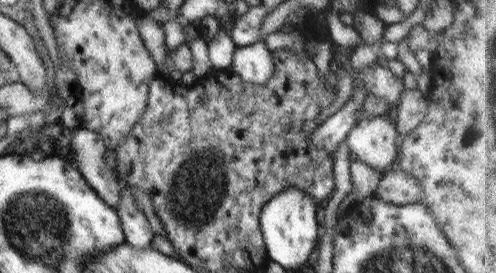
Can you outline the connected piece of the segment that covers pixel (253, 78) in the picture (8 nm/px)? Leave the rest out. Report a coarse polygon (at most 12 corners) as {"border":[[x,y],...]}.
{"border":[[265,41],[236,47],[231,68],[250,85],[274,75]]}

